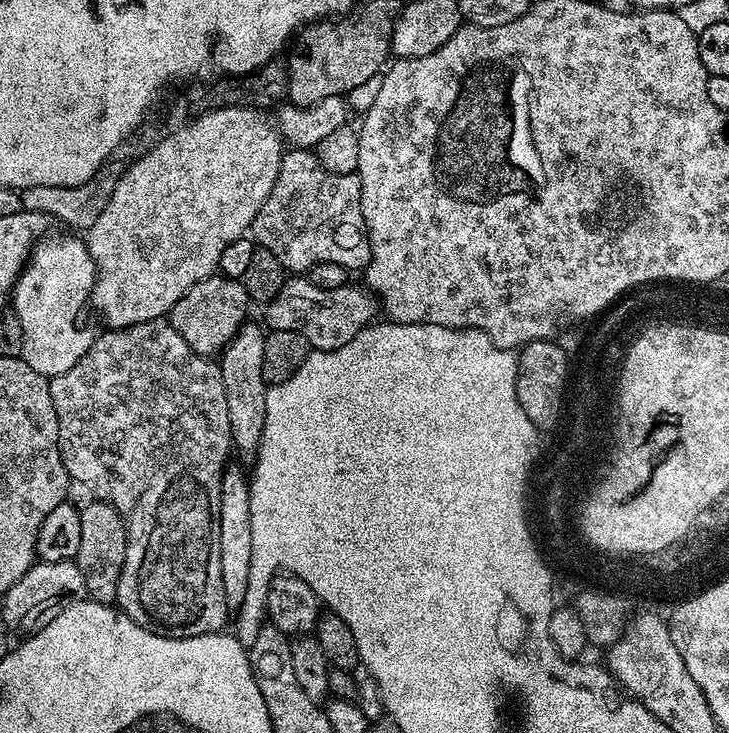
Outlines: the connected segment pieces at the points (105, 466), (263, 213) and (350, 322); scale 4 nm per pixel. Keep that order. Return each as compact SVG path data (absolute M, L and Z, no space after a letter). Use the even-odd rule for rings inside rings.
M167 319L151 320L150 326L141 326L135 324L129 328L113 328L104 330L104 333L97 335L92 341L90 350L86 350L86 354L82 354L82 358L78 358L78 362L74 362L74 366L70 366L70 370L66 370L66 374L58 374L51 377L48 381L50 386L50 398L54 398L54 410L58 414L58 446L62 454L62 462L68 471L69 481L81 484L84 488L89 488L95 499L105 500L107 504L112 504L114 510L118 510L118 514L124 519L124 525L128 531L128 545L126 546L126 562L122 566L122 574L118 578L118 594L116 595L115 603L120 611L125 612L131 620L138 622L138 626L142 626L146 630L150 630L159 636L169 636L170 638L190 638L191 636L201 636L202 634L210 634L211 632L221 631L225 626L224 623L229 623L230 609L226 602L226 594L222 590L222 562L218 559L218 522L220 521L220 491L222 490L222 474L226 465L229 463L230 453L233 451L232 435L230 434L230 414L226 414L226 386L222 386L222 374L220 373L220 365L215 359L207 356L200 356L194 350L190 350L190 346L186 346L186 342L182 338L182 334L178 334L178 330L174 330L174 326L170 324L168 330ZM152 328L164 328L164 334L168 336L168 342L164 342L164 346L158 346L158 342L154 342L150 338Z
M292 148L281 155L278 178L274 178L274 190L270 190L270 198L262 202L262 210L258 210L250 232L259 247L270 250L281 266L291 271L293 268L296 274L322 262L338 262L338 266L343 268L362 270L372 256L362 218L359 176L355 172L330 174L330 170L323 168L311 151L302 148Z
M288 278L276 297L266 304L267 327L274 332L290 330L302 334L313 349L329 352L338 346L346 346L350 338L357 336L363 328L373 323L378 304L373 293L363 287L345 286L334 290L322 290L306 278Z

